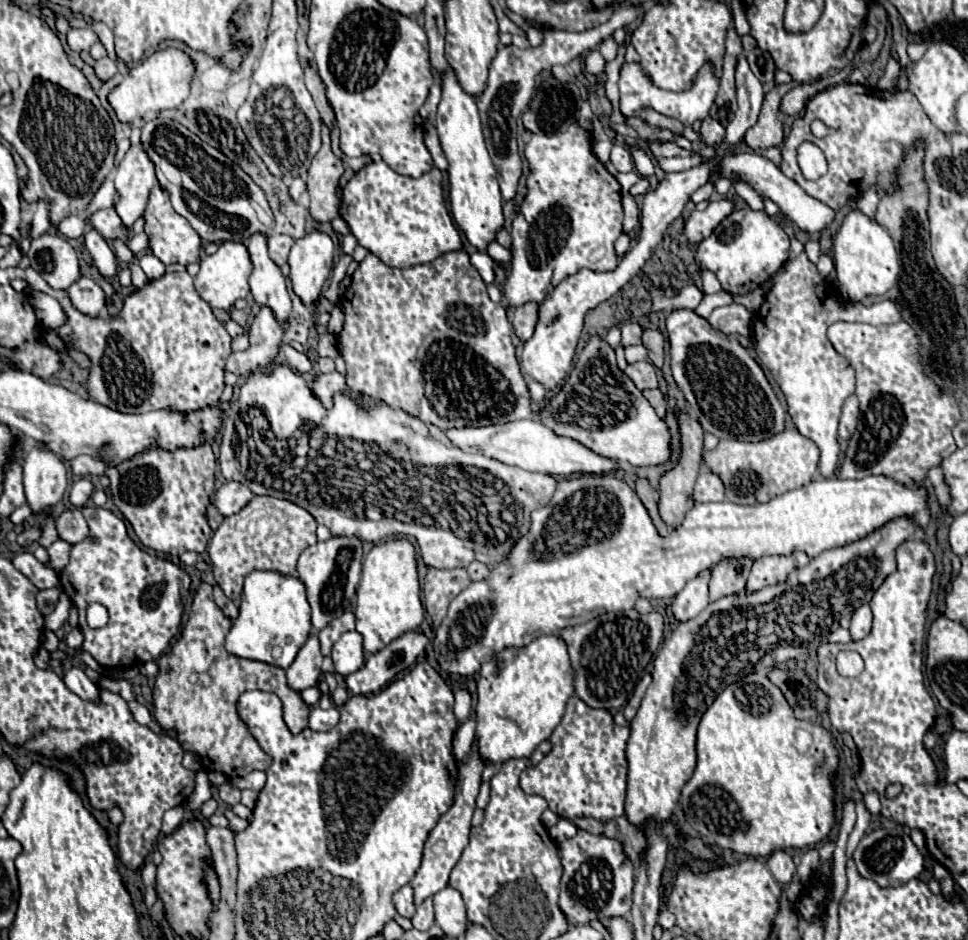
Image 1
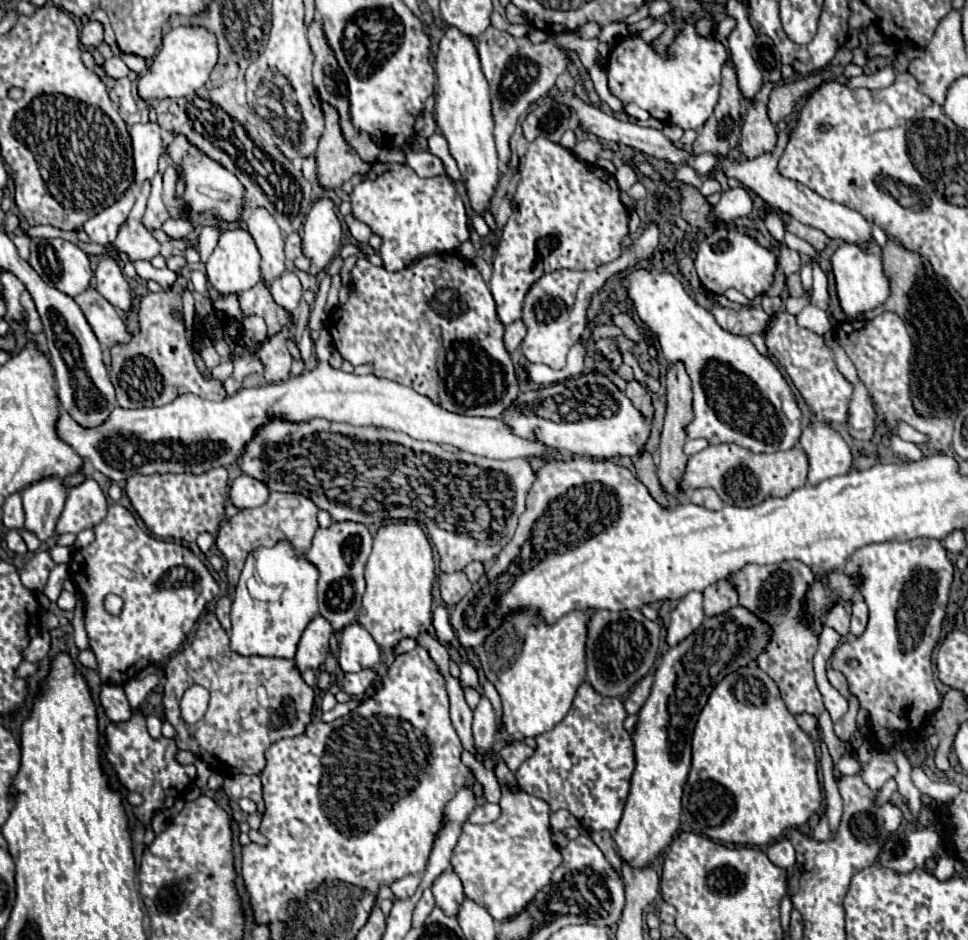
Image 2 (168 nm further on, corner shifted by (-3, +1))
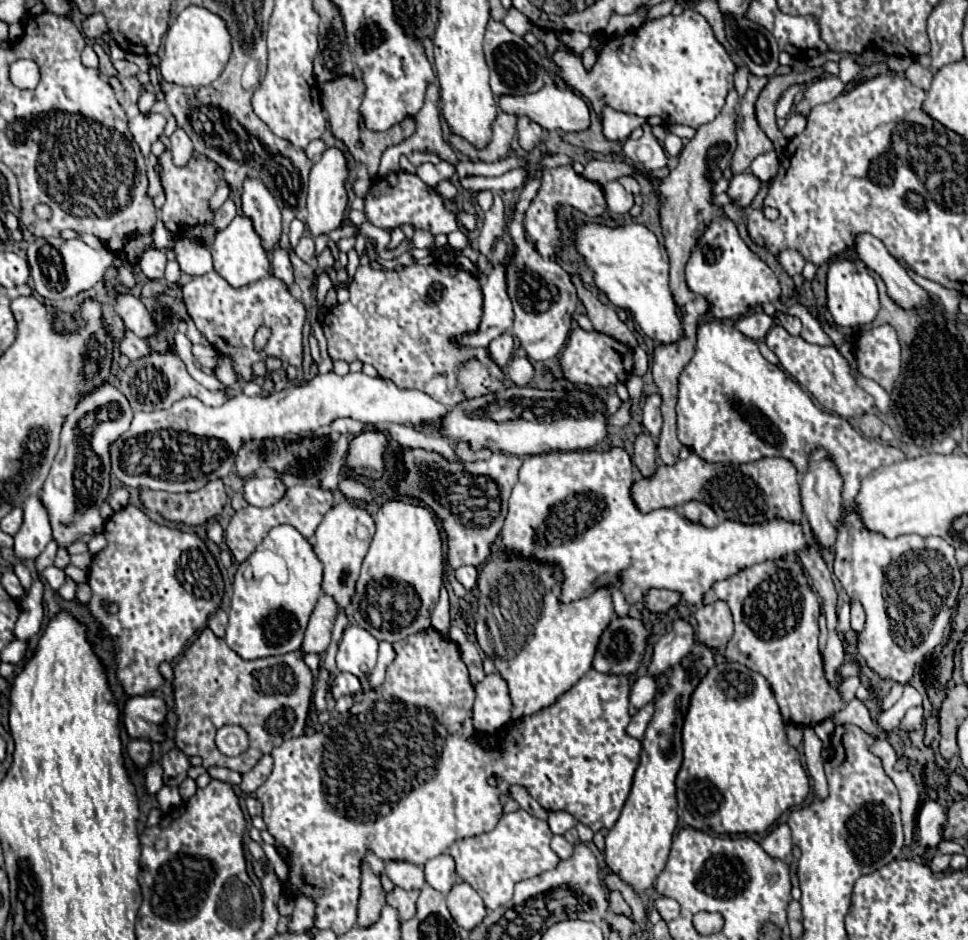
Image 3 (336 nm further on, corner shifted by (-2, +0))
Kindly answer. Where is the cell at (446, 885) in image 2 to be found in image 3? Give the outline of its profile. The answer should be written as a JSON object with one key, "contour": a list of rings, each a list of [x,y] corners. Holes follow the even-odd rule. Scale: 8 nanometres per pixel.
{"contour":[[[447,852],[435,856],[433,860],[427,860],[423,870],[425,870],[427,884],[431,884],[435,890],[439,890],[443,894],[447,894],[457,884],[455,864]]]}

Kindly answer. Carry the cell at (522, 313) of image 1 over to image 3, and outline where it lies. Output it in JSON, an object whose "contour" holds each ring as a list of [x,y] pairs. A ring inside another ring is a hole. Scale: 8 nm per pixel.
{"contour":[[[509,332],[501,334],[497,340],[493,340],[493,342],[487,346],[487,350],[489,350],[491,360],[493,360],[499,368],[503,368],[503,366],[509,362],[511,354],[513,354],[513,336],[511,336]]]}

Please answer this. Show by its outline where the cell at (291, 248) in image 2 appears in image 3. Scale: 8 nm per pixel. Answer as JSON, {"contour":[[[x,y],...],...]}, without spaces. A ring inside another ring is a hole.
{"contour":[[[303,236],[299,240],[299,244],[295,246],[295,252],[297,252],[297,256],[301,260],[305,260],[305,262],[311,264],[315,260],[315,242],[313,242],[313,238],[311,236]]]}

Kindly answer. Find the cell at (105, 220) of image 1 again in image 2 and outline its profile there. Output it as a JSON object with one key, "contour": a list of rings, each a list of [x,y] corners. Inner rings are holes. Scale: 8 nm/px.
{"contour":[[[148,185],[142,187],[142,195],[136,199],[128,219],[120,225],[116,241],[112,243],[120,253],[126,253],[130,261],[150,261],[154,255],[160,253],[160,243],[152,237],[152,233],[140,223],[148,199]]]}

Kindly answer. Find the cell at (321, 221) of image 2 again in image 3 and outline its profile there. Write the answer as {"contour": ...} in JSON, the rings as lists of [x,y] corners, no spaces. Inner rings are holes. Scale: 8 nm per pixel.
{"contour":[[[327,148],[321,158],[313,164],[309,174],[309,196],[307,196],[307,226],[313,236],[327,234],[341,226],[347,210],[347,180],[349,180],[349,162],[339,148]]]}

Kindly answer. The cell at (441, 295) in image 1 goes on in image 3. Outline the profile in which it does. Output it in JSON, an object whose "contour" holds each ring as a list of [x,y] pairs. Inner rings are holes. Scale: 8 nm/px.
{"contour":[[[413,264],[403,266],[401,270],[373,270],[371,266],[359,266],[349,284],[349,300],[333,306],[333,312],[329,308],[323,320],[327,352],[331,360],[353,362],[357,358],[371,364],[381,378],[393,380],[399,388],[421,390],[451,408],[465,398],[477,398],[503,388],[503,384],[497,382],[503,380],[503,372],[497,364],[489,368],[487,347],[455,346],[452,341],[452,337],[477,330],[481,306],[483,296],[479,282],[473,274],[455,264]],[[429,316],[433,318],[429,320]],[[457,364],[465,364],[459,368],[459,382]],[[489,374],[497,376],[497,380]]]}

